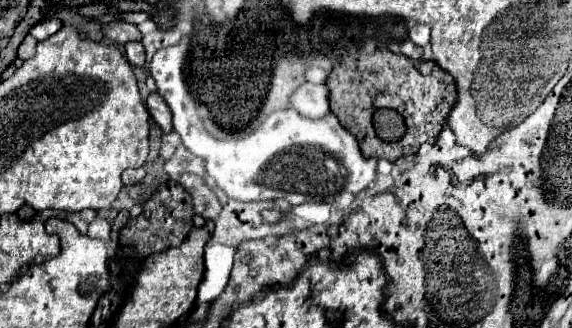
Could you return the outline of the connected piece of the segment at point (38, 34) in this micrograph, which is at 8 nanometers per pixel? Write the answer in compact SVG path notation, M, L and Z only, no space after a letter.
M50 18L50 20L42 20L42 22L38 22L34 28L32 28L32 36L36 38L36 40L44 40L44 38L48 38L48 36L52 36L56 30L60 30L62 28L62 22L58 20L58 18Z

